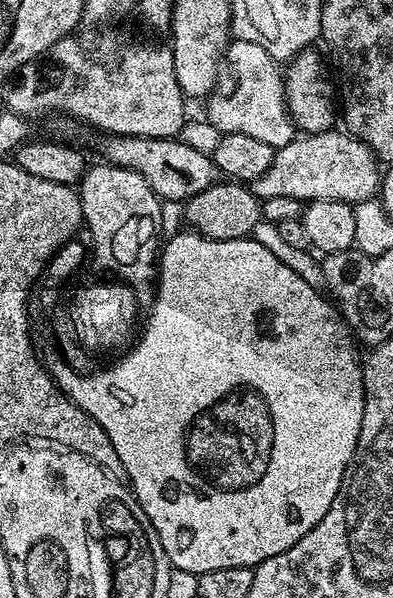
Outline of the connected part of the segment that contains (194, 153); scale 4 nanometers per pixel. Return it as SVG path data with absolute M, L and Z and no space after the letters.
M108 135L106 140L107 145L103 148L104 154L107 155L104 156L106 163L113 165L114 168L124 168L127 172L135 172L138 176L143 176L145 182L149 182L149 186L163 202L191 200L197 194L201 194L201 190L216 183L221 176L214 159L208 153L206 156L201 149L186 144L183 138L162 140L144 136Z

